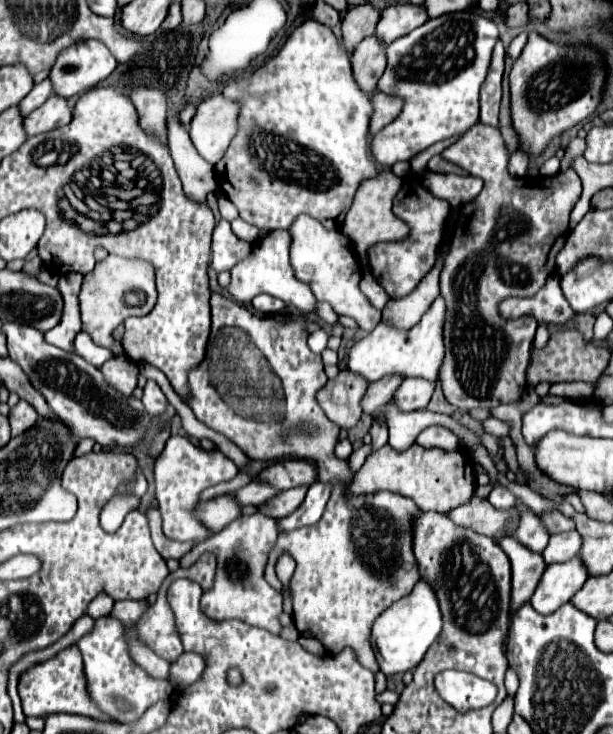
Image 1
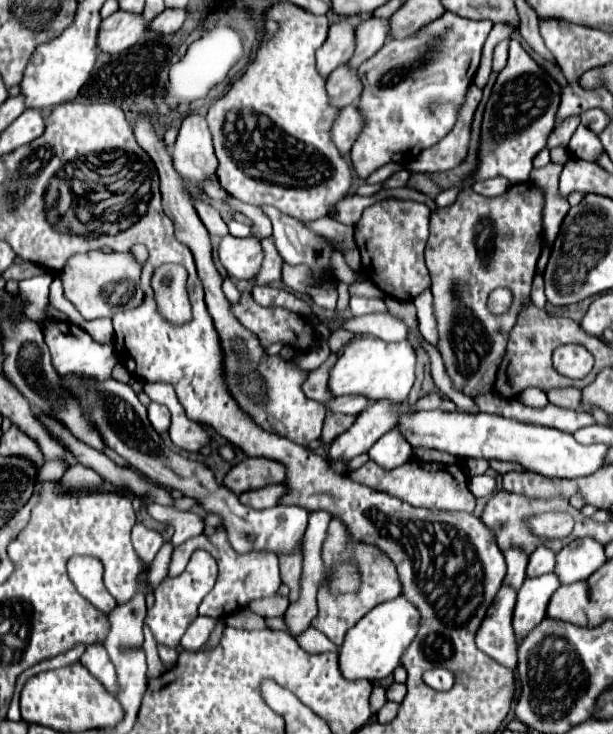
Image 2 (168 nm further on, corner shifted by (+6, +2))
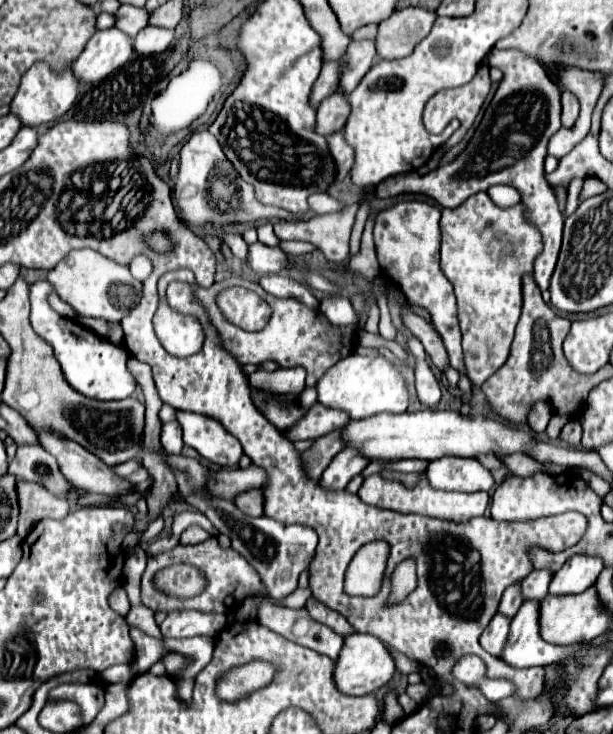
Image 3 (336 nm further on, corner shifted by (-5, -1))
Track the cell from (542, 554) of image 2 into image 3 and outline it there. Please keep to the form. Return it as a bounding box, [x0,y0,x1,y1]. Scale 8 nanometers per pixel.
[521,570,551,600]

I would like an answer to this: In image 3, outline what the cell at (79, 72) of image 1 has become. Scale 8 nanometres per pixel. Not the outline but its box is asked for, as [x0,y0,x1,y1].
[11,62,79,128]

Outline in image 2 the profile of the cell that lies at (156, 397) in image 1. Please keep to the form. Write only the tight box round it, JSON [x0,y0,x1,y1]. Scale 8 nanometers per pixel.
[148,401,170,433]

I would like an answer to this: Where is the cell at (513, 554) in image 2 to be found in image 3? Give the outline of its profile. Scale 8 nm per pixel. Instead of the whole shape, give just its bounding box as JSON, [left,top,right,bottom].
[499,584,523,618]

